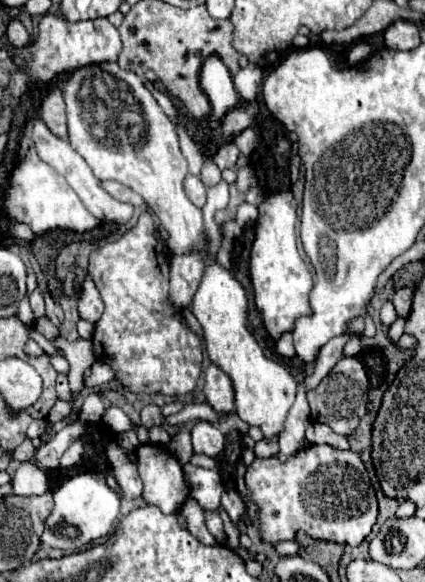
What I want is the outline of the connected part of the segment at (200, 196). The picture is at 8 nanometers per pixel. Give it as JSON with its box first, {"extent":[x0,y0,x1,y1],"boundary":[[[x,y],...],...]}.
{"extent":[184,175,206,207],"boundary":[[[186,175],[186,179],[184,179],[184,191],[186,191],[188,199],[196,207],[204,207],[204,203],[206,203],[206,187],[202,185],[202,181],[198,177]]]}

